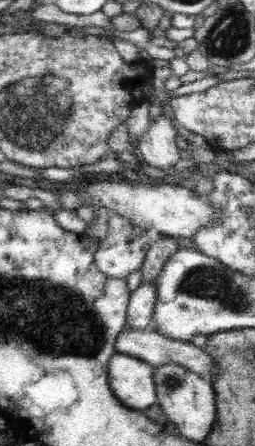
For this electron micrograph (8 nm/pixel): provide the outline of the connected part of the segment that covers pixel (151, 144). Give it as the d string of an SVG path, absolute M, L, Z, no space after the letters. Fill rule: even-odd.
M158 117L158 121L149 127L140 139L139 150L142 154L142 166L150 166L164 172L181 163L181 156L176 147L176 131L174 125L166 117Z

